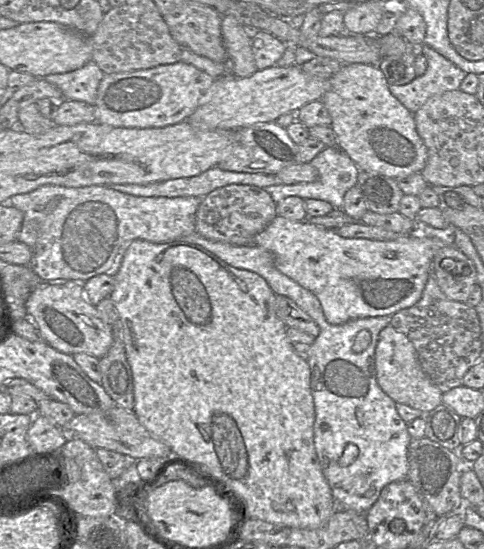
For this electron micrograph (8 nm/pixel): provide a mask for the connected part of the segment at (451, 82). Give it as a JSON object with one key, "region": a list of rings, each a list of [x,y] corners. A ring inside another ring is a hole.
{"region":[[[422,44],[419,49],[427,59],[427,69],[421,76],[416,76],[410,83],[405,85],[389,84],[389,90],[410,112],[413,114],[431,97],[446,91],[457,90],[467,75],[450,60],[439,54],[433,48]]]}

